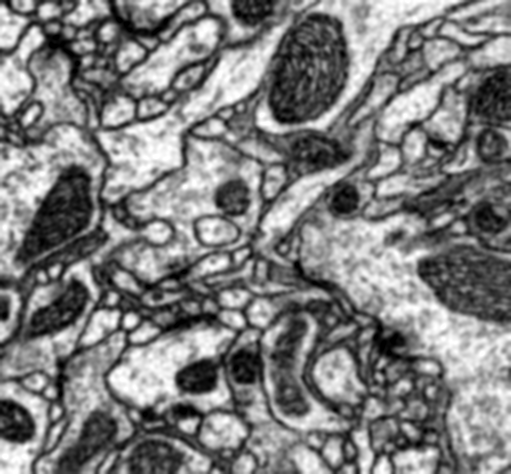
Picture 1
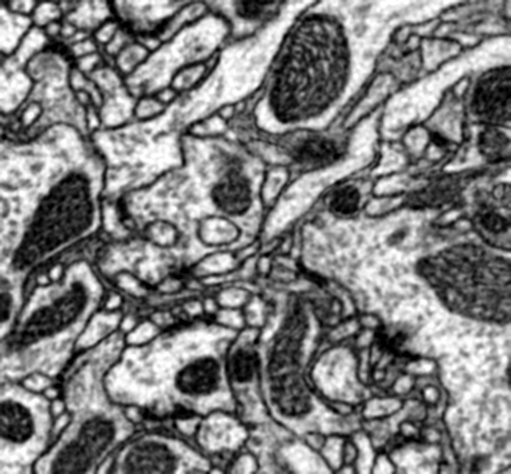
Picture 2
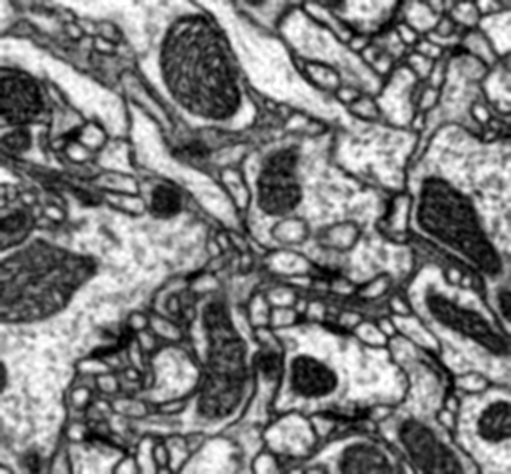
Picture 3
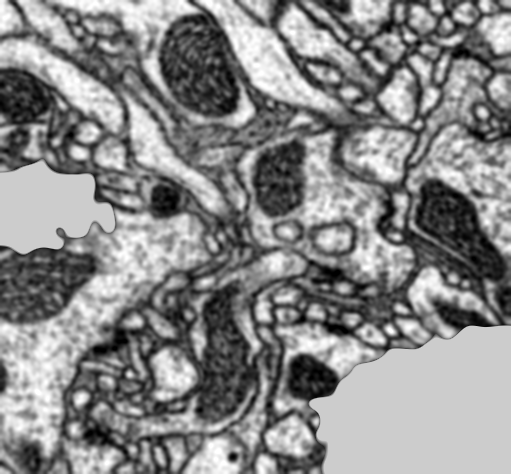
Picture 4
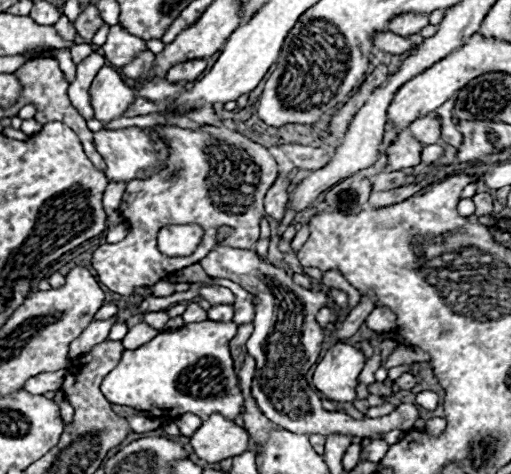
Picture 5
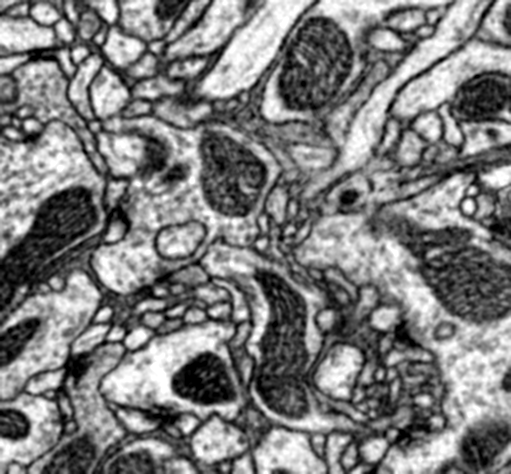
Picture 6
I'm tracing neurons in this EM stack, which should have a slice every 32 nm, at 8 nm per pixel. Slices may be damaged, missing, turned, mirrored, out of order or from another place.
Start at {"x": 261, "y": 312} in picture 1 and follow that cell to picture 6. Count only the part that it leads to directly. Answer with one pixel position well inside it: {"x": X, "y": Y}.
{"x": 241, "y": 313}

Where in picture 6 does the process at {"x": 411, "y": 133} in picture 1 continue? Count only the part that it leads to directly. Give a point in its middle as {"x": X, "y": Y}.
{"x": 430, "y": 126}

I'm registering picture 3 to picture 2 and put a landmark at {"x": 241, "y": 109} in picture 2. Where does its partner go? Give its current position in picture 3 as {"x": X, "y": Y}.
{"x": 269, "y": 109}

